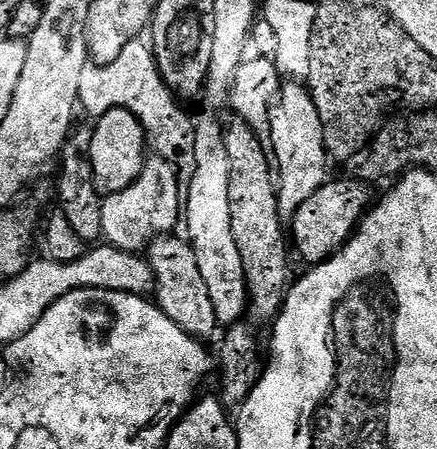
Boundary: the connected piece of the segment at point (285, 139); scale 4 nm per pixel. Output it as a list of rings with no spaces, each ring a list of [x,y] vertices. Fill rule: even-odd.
[[[289,83],[280,90],[269,112],[267,137],[271,142],[271,157],[281,180],[281,184],[276,186],[277,210],[282,222],[289,223],[295,211],[299,211],[299,207],[303,207],[303,203],[307,203],[307,199],[311,199],[311,195],[315,195],[315,191],[319,191],[319,187],[327,180],[323,123],[319,119],[319,111],[315,111],[313,97],[304,84]]]

